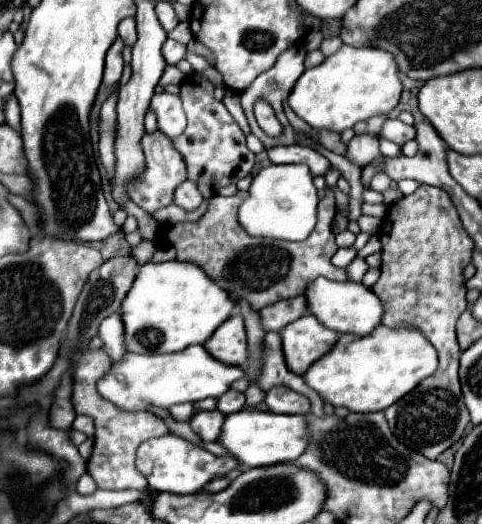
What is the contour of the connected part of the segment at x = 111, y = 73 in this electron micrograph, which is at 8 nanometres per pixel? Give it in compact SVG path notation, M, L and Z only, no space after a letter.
M116 37L116 41L112 43L112 47L106 53L106 65L104 65L104 83L114 87L120 81L122 75L122 49L124 49L124 41L120 41L120 37Z

